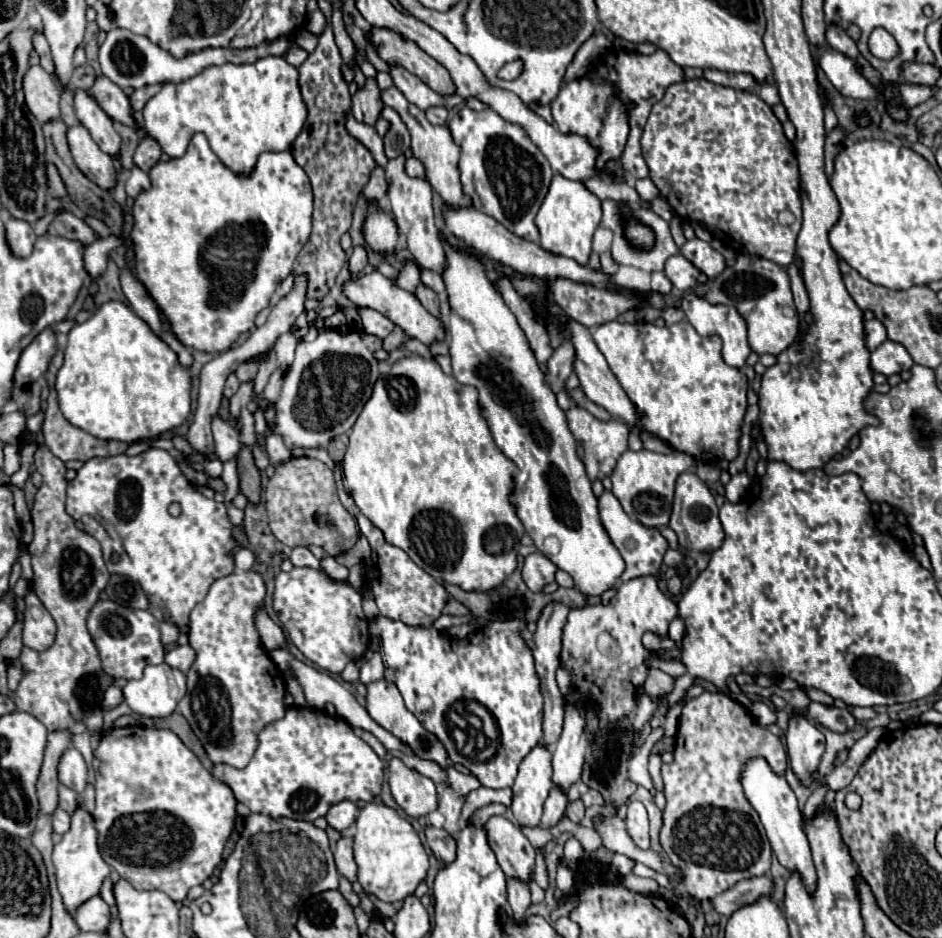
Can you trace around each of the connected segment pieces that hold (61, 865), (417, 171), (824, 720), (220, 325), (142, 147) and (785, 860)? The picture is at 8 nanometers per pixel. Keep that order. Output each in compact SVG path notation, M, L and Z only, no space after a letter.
M81 805L71 815L71 829L61 837L61 843L55 845L53 865L55 865L55 873L57 873L57 887L59 887L59 893L61 893L63 903L69 913L77 905L87 901L89 897L97 895L103 879L111 873L111 867L103 861L99 847L97 847L95 819Z
M415 157L407 159L405 171L407 171L407 175L411 175L411 177L425 177L425 169L423 169L423 165L419 163L419 159L415 159Z
M811 703L809 705L809 717L819 721L823 727L835 731L835 733L847 733L855 729L857 719L849 713L849 709L837 709L837 707L827 707L821 703Z
M203 133L193 135L187 153L179 159L171 159L167 163L157 163L151 171L149 171L149 179L151 179L151 189L143 191L133 205L133 217L135 217L135 225L131 231L131 241L135 247L135 271L139 275L139 279L143 281L143 285L147 287L147 291L151 293L151 297L159 303L165 319L171 325L171 331L177 335L177 339L187 347L187 349L195 349L201 353L221 353L227 351L241 333L247 333L253 323L255 323L255 315L269 307L269 299L275 293L275 289L281 285L281 281L291 273L293 261L297 257L297 253L301 251L301 247L307 243L309 235L311 235L311 211L313 211L313 193L311 193L311 183L309 177L305 175L305 171L301 167L297 167L293 155L289 151L281 151L281 153L261 153L257 157L257 163L253 167L253 173L249 175L237 175L233 171L229 171L229 167L225 167L221 163L221 159L211 151L207 137Z
M145 137L145 141L139 143L133 161L135 161L135 165L137 165L139 169L149 171L149 169L159 161L159 157L161 157L161 147L159 147L159 143L153 141L153 139L149 139L149 137Z
M753 757L749 759L749 763L745 763L745 767L741 769L741 785L743 785L743 791L745 791L745 797L747 801L751 803L751 807L759 813L761 817L761 823L767 831L767 837L769 837L769 843L771 843L771 849L773 853L777 855L779 863L783 867L787 867L789 871L797 871L803 881L805 881L805 887L809 891L815 889L815 867L813 867L813 859L811 859L811 849L809 849L809 841L807 841L807 835L801 827L801 811L799 811L799 805L797 805L797 799L795 799L795 793L793 789L789 787L787 779L783 775L777 775L769 763L761 757Z

